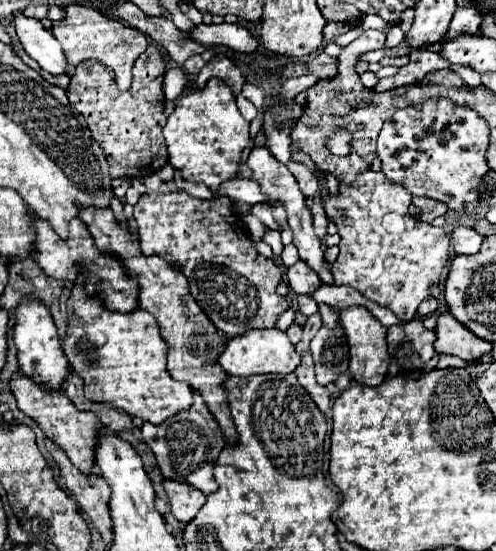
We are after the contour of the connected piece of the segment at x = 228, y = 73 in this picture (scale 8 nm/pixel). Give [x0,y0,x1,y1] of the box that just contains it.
[197,54,245,96]

